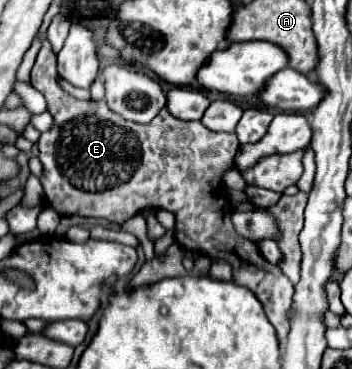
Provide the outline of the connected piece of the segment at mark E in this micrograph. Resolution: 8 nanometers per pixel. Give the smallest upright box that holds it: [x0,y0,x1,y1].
[31,40,293,342]

